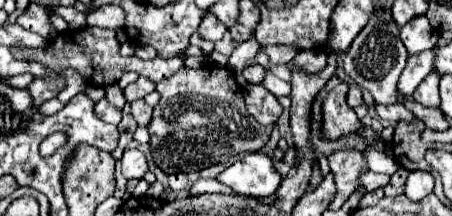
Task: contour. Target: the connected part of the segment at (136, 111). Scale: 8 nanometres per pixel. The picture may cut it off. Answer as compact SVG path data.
M142 99L130 103L130 113L138 121L140 127L146 127L150 123L150 119L152 119L152 107L146 105Z

